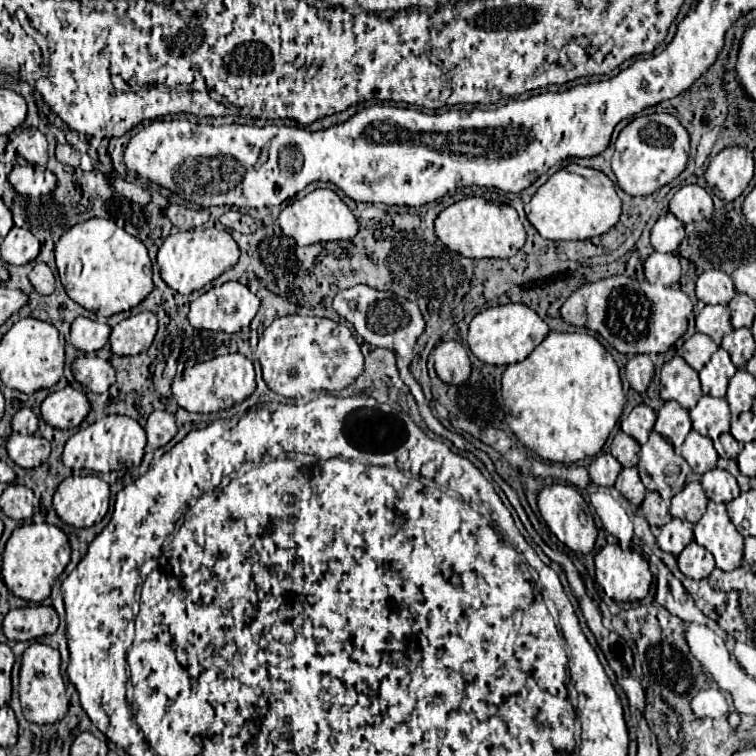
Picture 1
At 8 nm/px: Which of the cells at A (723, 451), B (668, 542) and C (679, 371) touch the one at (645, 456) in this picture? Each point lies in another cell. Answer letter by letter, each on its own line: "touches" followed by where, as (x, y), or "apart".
A: apart
B: apart
C: apart

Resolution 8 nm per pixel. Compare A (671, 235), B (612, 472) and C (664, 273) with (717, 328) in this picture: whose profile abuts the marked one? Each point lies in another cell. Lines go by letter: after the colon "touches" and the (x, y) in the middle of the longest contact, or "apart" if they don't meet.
A: apart
B: apart
C: apart

